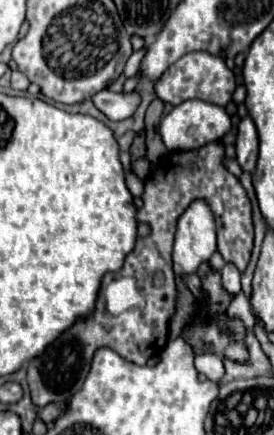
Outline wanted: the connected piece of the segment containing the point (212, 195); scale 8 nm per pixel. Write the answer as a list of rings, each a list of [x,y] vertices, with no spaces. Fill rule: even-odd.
[[[220,141],[208,143],[192,151],[172,151],[160,159],[156,169],[148,175],[144,187],[144,207],[138,209],[136,219],[146,221],[152,227],[148,237],[138,237],[136,247],[126,257],[124,267],[118,273],[106,275],[106,283],[120,277],[134,277],[146,305],[120,313],[118,317],[108,311],[96,313],[96,321],[78,321],[66,333],[62,333],[40,357],[28,363],[28,387],[36,407],[48,403],[62,403],[76,393],[88,373],[90,357],[98,347],[110,347],[126,361],[144,365],[150,357],[162,353],[168,337],[168,323],[176,313],[174,305],[174,273],[172,273],[172,243],[176,223],[188,205],[196,199],[204,199],[216,219],[218,229],[218,253],[226,263],[234,263],[240,273],[246,271],[254,243],[252,203],[240,185],[240,181],[224,165],[224,145]]]

